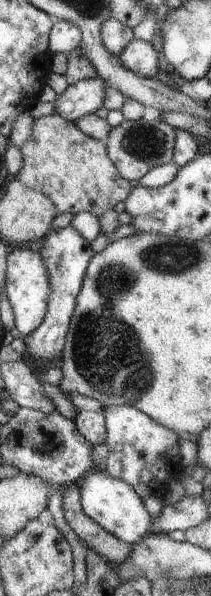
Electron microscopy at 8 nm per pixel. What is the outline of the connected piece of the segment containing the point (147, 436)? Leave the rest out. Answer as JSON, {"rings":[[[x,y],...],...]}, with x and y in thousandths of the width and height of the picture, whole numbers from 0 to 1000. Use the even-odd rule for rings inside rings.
{"rings":[[[531,680],[488,685],[488,695],[498,698],[507,733],[498,735],[498,745],[517,752],[517,765],[498,768],[498,795],[536,799],[536,802],[564,802],[583,805],[592,812],[611,812],[611,817],[630,819],[649,831],[687,839],[716,831],[754,837],[777,837],[801,829],[801,809],[810,805],[858,802],[858,795],[872,789],[872,782],[848,772],[853,730],[763,711],[744,711],[706,698],[692,698],[678,691],[621,683],[611,680]]]}

